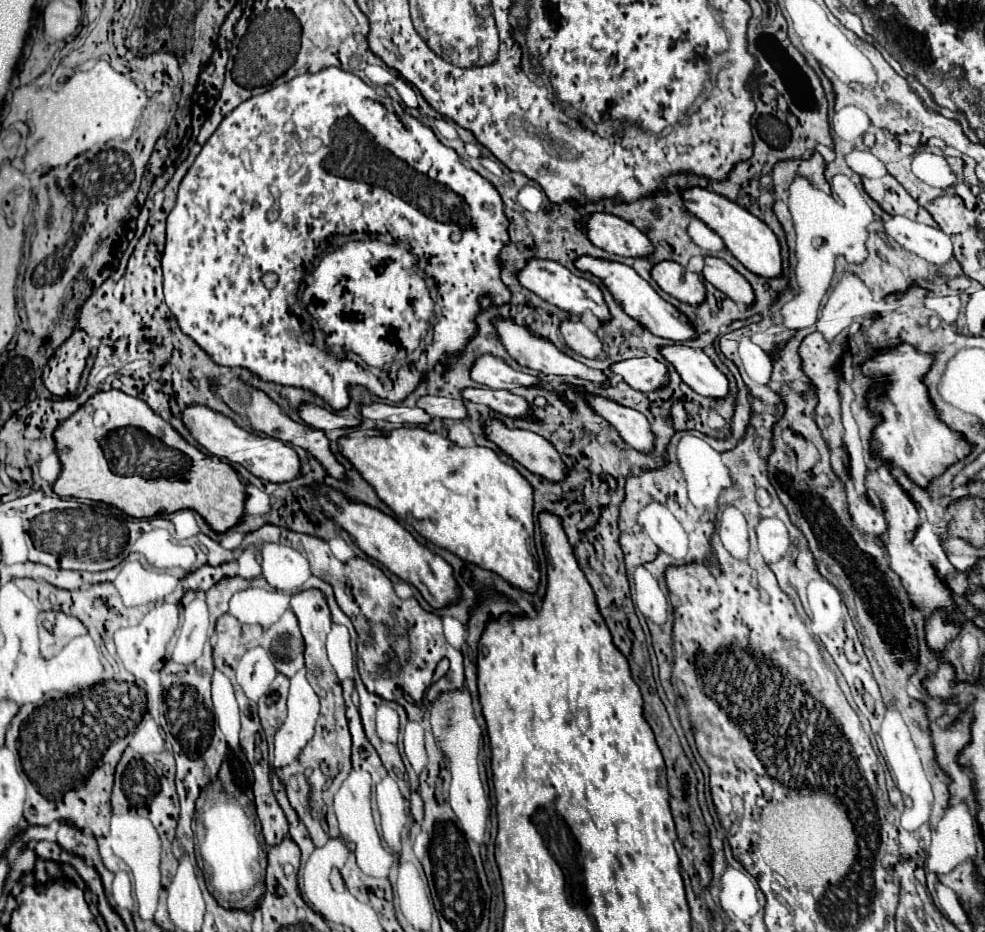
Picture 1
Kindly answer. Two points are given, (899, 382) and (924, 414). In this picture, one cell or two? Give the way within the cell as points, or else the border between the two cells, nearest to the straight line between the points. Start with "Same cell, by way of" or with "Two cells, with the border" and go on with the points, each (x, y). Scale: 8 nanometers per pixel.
Same cell, by way of (911, 400)

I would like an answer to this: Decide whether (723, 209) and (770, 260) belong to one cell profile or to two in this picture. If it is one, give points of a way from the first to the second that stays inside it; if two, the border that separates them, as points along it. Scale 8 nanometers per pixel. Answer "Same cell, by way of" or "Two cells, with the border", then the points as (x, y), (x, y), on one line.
Same cell, by way of (765, 244)

